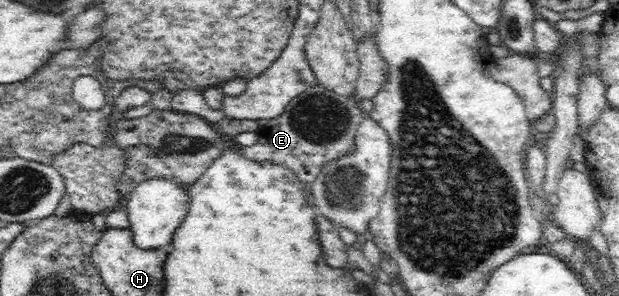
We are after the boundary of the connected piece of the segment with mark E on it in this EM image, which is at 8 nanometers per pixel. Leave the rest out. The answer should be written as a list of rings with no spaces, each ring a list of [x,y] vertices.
[[[318,84],[292,98],[278,117],[267,119],[257,129],[258,140],[252,146],[242,146],[246,158],[270,160],[290,168],[304,184],[318,177],[324,163],[335,160],[355,148],[357,127],[366,116],[355,96],[344,96]]]

